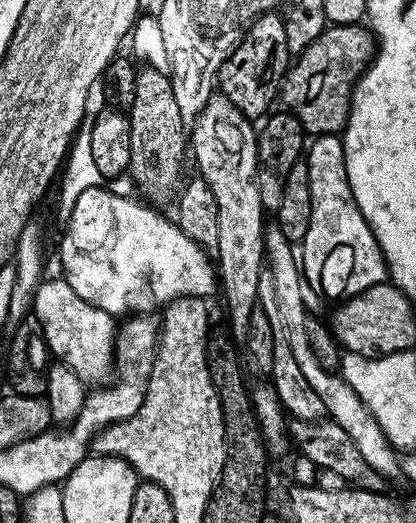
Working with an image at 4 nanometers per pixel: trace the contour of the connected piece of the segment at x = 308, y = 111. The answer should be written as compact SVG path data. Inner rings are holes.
M329 25L289 65L288 73L280 87L279 97L284 98L287 109L299 120L305 135L339 135L348 122L348 113L352 107L352 90L360 75L368 69L372 55L376 53L377 43L373 35L363 25Z

